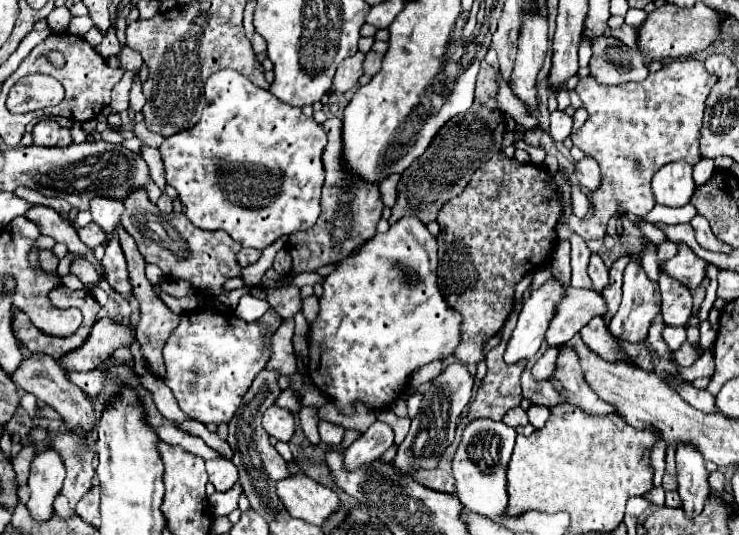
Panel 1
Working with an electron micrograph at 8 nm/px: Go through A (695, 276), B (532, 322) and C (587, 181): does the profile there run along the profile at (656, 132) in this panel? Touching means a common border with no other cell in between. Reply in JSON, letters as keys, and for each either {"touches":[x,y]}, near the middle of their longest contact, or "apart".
{"A":"apart","B":{"touches":[559,281]},"C":{"touches":[599,171]}}

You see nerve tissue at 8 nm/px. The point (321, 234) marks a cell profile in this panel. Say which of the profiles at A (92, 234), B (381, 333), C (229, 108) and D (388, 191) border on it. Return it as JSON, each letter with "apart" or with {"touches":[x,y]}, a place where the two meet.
{"A":"apart","B":{"touches":[368,239]},"C":{"touches":[322,184]},"D":{"touches":[380,197]}}

